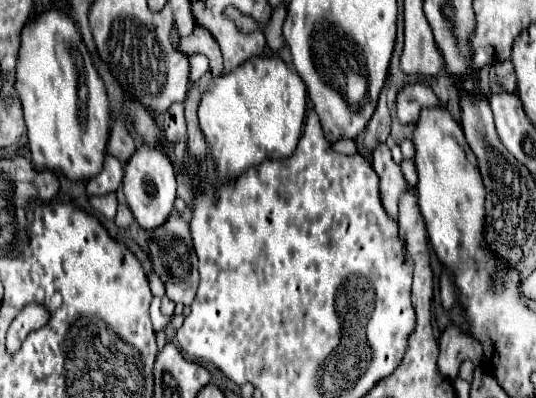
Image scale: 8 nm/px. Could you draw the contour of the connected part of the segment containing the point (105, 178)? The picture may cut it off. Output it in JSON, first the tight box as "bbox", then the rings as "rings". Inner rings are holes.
{"bbox":[86,155,124,195],"rings":[[[106,155],[102,173],[98,173],[96,177],[92,177],[86,183],[86,191],[88,191],[88,195],[108,195],[108,193],[114,193],[120,187],[122,177],[124,177],[122,163],[116,157]]]}

